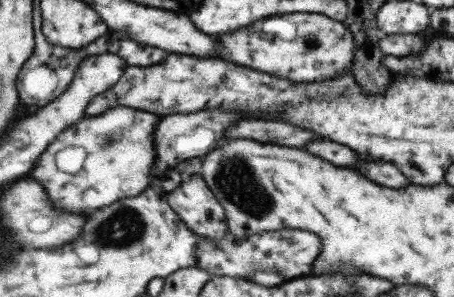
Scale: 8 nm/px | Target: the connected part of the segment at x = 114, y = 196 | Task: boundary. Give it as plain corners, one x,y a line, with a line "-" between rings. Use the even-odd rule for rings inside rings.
116,106
103,111
100,115
81,118
56,135
54,141
51,141
36,157
35,163
31,167
32,171
27,172
25,176
41,183
50,203
54,203
54,207
58,207
62,211
70,211
70,213
84,213
88,209
100,209
104,205
110,205
122,197
134,197
134,195
142,193
144,187
151,185
151,169
155,160
152,131
154,131
158,117
147,111
-
70,145
82,146
86,151
86,161
83,161
80,171
74,175
59,171
54,164
54,157
56,157
54,153
64,147
70,147

